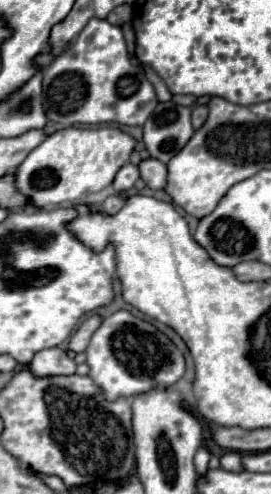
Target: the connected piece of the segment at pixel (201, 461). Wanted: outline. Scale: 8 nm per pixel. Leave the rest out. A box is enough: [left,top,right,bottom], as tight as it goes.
[196,446,212,478]

